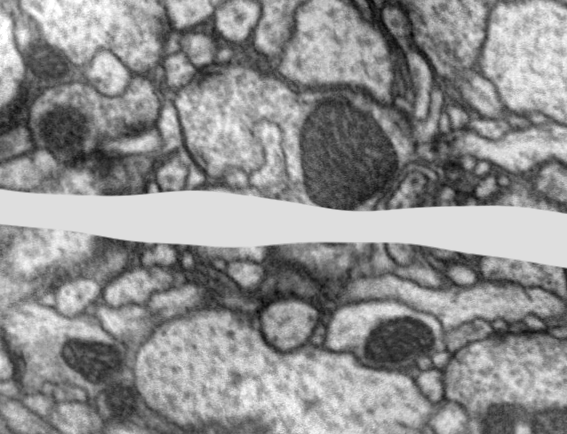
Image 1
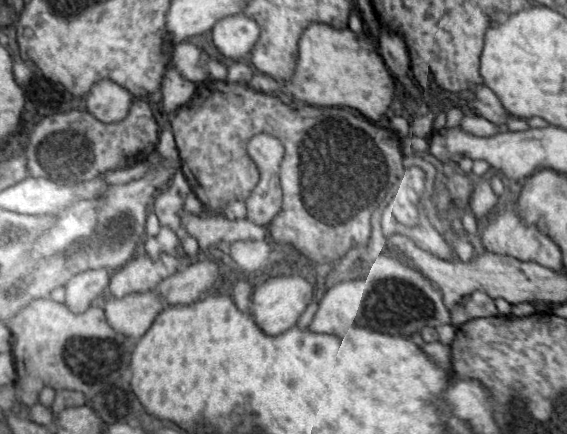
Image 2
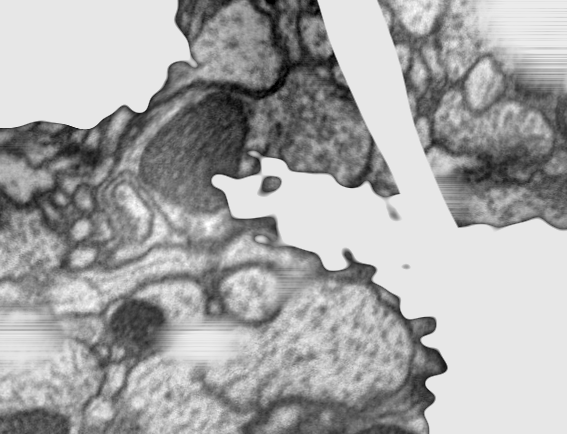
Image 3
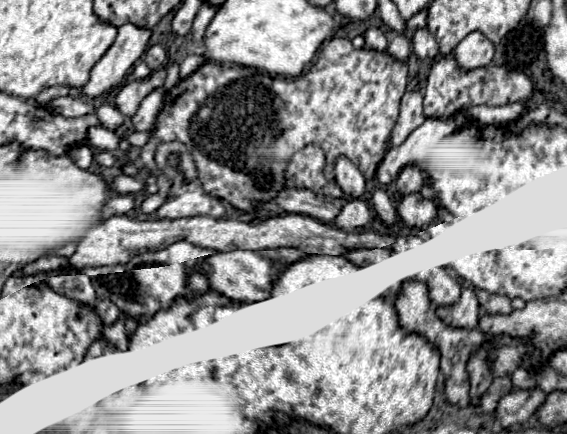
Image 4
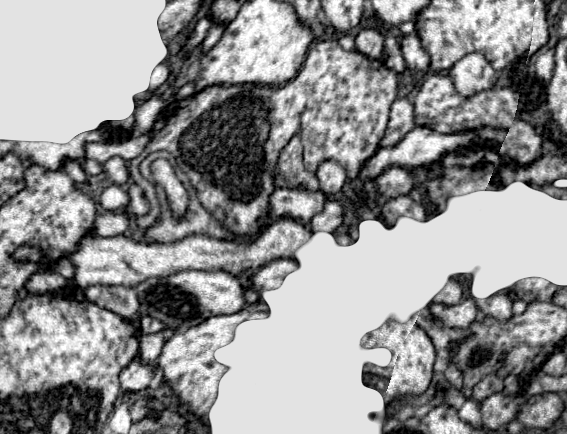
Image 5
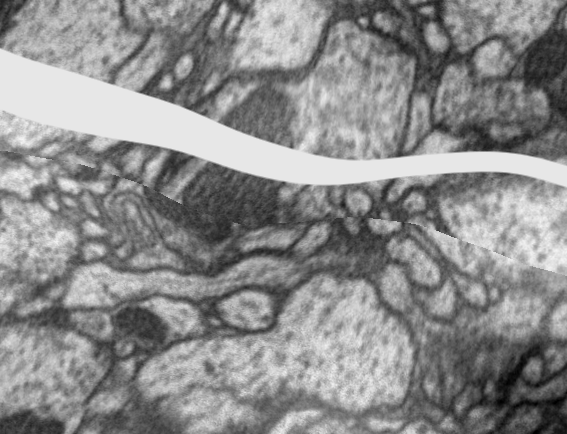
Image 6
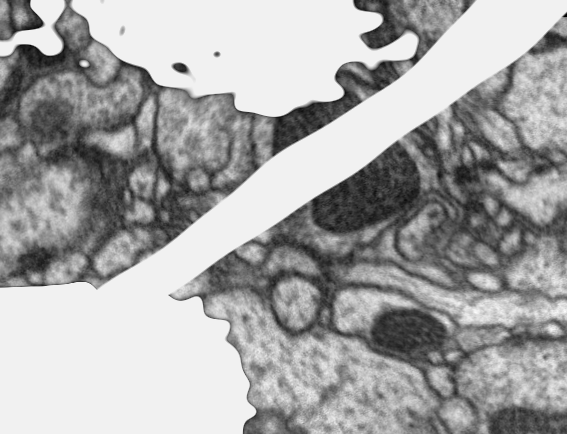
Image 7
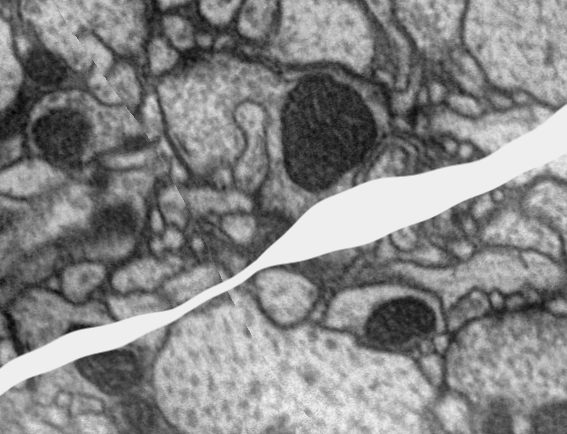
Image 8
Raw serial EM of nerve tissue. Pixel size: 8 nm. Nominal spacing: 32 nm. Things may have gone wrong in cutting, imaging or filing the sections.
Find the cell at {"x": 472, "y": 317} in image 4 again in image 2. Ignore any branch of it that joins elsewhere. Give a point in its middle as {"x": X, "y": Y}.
{"x": 136, "y": 315}

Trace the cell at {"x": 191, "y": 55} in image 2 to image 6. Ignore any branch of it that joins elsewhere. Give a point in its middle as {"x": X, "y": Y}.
{"x": 382, "y": 21}

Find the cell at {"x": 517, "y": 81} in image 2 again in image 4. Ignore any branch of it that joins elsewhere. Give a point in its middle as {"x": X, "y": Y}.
{"x": 41, "y": 37}

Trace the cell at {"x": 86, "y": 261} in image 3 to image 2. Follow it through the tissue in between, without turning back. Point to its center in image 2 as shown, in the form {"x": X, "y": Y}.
{"x": 465, "y": 251}

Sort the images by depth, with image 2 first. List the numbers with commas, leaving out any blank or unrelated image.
2, 8, 1, 7, 3, 5, 6, 4

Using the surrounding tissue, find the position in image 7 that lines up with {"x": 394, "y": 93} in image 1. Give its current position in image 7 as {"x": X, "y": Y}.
{"x": 378, "y": 78}

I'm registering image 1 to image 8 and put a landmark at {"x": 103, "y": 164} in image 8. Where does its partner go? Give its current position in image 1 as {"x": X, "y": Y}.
{"x": 106, "y": 153}

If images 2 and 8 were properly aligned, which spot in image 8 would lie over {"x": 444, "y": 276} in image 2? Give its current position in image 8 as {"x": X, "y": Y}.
{"x": 444, "y": 283}

